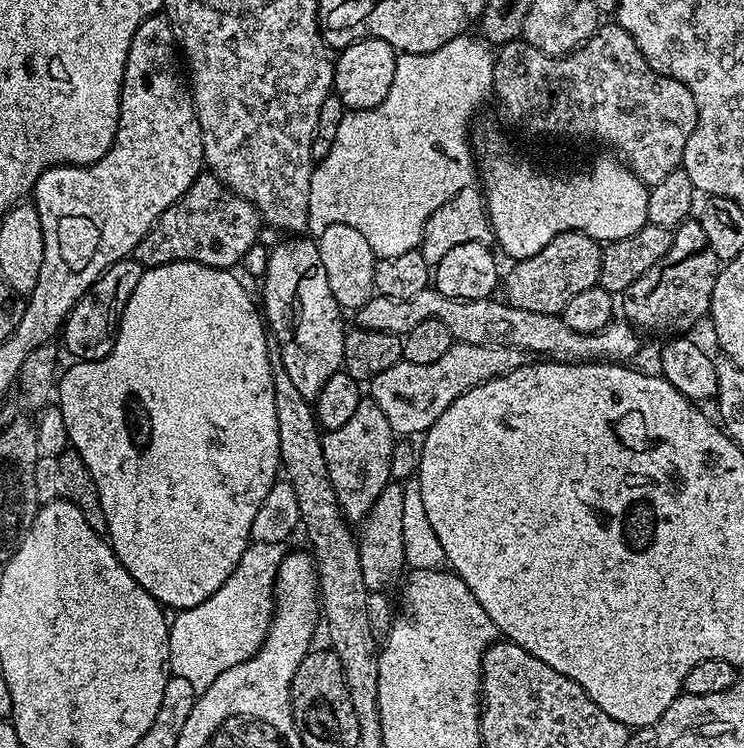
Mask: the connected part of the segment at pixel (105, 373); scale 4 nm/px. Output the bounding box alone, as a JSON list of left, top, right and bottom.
[58,260,282,610]

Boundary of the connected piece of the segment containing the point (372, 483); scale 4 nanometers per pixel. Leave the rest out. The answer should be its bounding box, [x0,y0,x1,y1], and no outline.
[323,398,394,522]

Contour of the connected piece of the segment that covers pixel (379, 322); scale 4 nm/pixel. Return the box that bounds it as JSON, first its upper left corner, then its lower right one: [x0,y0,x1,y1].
[355,286,641,362]

